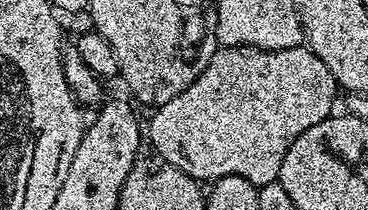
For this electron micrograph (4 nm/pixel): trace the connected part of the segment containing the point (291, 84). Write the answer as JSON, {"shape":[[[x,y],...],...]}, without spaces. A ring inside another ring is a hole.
{"shape":[[[247,44],[219,47],[186,89],[176,94],[176,98],[157,105],[158,113],[150,120],[148,140],[154,143],[158,151],[155,153],[161,159],[176,166],[176,170],[184,170],[184,174],[196,181],[213,182],[225,176],[239,176],[259,186],[272,184],[278,179],[284,154],[288,154],[292,142],[304,130],[312,130],[316,122],[324,122],[332,115],[334,95],[339,92],[328,66],[309,47],[278,48],[274,52]]]}

